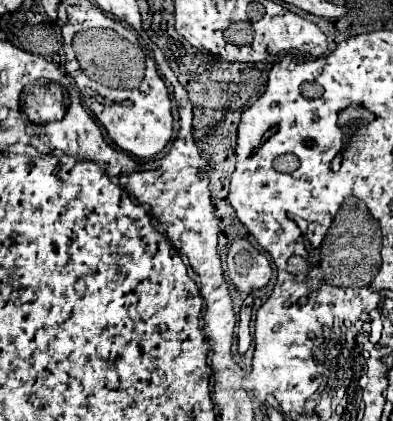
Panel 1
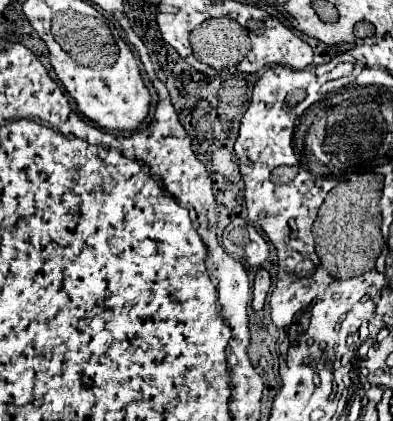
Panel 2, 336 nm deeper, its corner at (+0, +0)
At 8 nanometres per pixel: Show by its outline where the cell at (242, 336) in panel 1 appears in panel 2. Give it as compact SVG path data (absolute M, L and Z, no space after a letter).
M258 269L256 277L254 277L254 295L252 295L252 307L254 311L260 311L264 307L264 301L266 301L266 295L268 295L268 289L270 289L270 275L266 269Z

